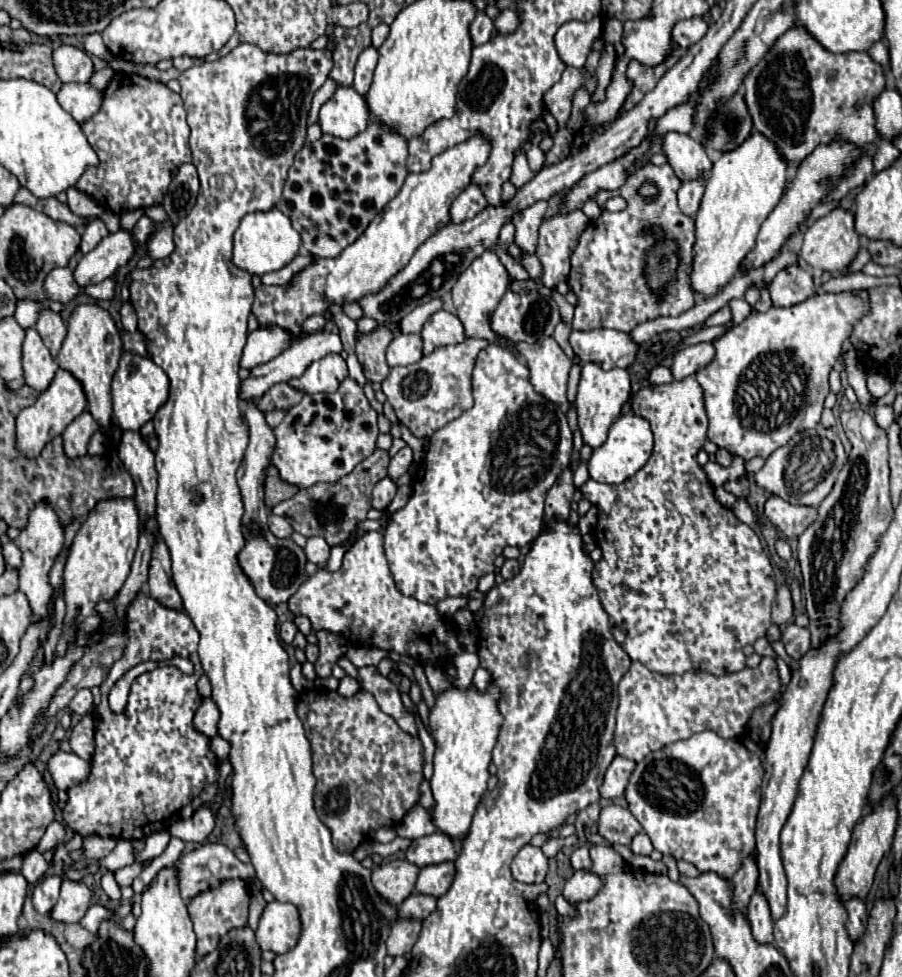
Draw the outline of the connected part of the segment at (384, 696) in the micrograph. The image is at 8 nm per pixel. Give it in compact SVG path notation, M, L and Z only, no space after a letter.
M362 666L362 668L358 668L358 682L360 682L360 686L362 686L366 692L370 692L370 694L376 698L378 706L380 706L386 714L390 714L390 716L394 716L394 718L398 720L398 724L400 724L408 734L418 736L414 718L412 718L412 714L404 708L404 704L402 704L402 700L400 700L398 686L396 686L392 680L388 680L386 676L382 676L376 666Z

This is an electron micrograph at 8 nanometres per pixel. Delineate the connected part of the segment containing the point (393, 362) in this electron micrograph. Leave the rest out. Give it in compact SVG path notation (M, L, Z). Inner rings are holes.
M396 334L388 346L386 360L388 366L408 366L422 358L422 342L420 334Z

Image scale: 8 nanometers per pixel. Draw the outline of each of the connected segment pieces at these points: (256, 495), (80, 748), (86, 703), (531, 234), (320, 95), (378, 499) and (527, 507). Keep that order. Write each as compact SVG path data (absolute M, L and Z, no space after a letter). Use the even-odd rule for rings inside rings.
M254 400L246 404L244 420L248 424L248 448L244 452L242 464L236 472L238 478L238 488L242 494L242 504L244 504L244 516L242 516L242 532L244 532L244 550L240 550L240 568L244 570L246 578L252 582L256 594L268 602L270 606L288 602L288 598L306 582L304 566L306 566L306 554L304 550L290 538L282 540L276 538L268 530L268 514L270 510L264 506L264 478L266 478L266 468L270 466L270 456L274 450L274 430L266 424L264 414L256 408Z
M88 716L88 718L82 718L72 730L70 730L70 746L72 750L84 758L84 760L90 760L92 758L92 752L94 752L94 746L92 746L92 734L94 734L94 724L90 722L94 716ZM84 742L88 742L88 746L84 746Z
M88 688L78 690L76 696L74 696L72 702L70 702L70 708L72 708L74 714L80 714L80 716L88 714L88 712L92 710L92 692L90 692Z
M540 200L532 204L530 208L514 214L514 226L516 226L516 236L514 242L524 254L534 254L536 252L536 238L538 238L538 228L544 220L548 202Z
M328 78L326 82L324 82L324 86L316 92L316 96L314 96L314 102L312 102L312 110L310 110L310 118L308 118L308 124L314 124L316 120L318 120L318 112L320 112L320 108L322 108L322 104L334 94L334 90L336 90L338 86L336 86L336 82L332 82L332 78Z
M388 476L382 478L382 480L374 486L374 492L372 492L372 506L374 506L376 510L386 510L388 504L392 502L394 494L396 494L396 482L390 480Z
M486 346L484 350L480 350L476 366L474 366L474 374L472 374L472 388L474 388L474 406L470 410L466 410L460 418L448 422L448 426L440 428L432 438L430 438L430 448L428 448L428 456L424 458L424 464L420 468L420 472L414 476L412 480L412 494L406 502L406 506L398 512L394 512L384 528L384 552L390 564L390 570L394 574L396 580L396 588L410 598L416 598L420 602L426 604L438 604L440 600L448 598L448 596L470 596L470 592L476 590L478 580L488 574L494 572L494 560L496 556L502 554L504 546L526 546L530 544L544 522L544 498L546 492L550 490L550 486L556 482L556 478L562 474L562 470L570 464L570 454L572 454L572 430L568 426L566 416L562 414L562 410L554 404L548 402L544 396L540 396L534 386L530 384L530 372L528 366L518 360L512 352L500 348L500 346Z

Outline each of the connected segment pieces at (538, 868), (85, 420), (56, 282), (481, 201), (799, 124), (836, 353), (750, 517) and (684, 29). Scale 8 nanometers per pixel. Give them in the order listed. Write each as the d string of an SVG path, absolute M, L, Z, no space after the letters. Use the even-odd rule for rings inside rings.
M532 844L522 846L512 860L512 876L518 882L524 884L544 882L546 872L548 872L548 858L542 854L540 848Z
M84 410L78 418L74 418L68 424L68 428L64 430L64 434L62 434L64 436L66 456L70 456L70 458L84 456L88 440L96 430L100 430L100 426L98 426L98 422L92 418L92 414L88 410Z
M56 268L48 272L48 278L44 278L44 294L50 300L68 304L78 296L78 292L80 286L74 282L70 268Z
M468 186L464 192L452 202L450 210L450 222L460 224L464 220L474 218L482 208L486 206L486 198L478 186Z
M792 26L786 30L768 50L768 54L748 72L744 78L746 104L754 120L754 130L764 134L770 142L776 142L776 150L784 154L788 166L798 166L812 150L820 144L830 144L836 138L854 144L856 148L864 148L870 140L876 140L876 114L872 110L872 98L884 90L884 70L878 66L866 52L848 52L848 54L832 54L824 50L804 26Z
M850 290L838 294L824 292L790 308L772 306L768 312L752 310L744 322L714 340L716 358L706 368L696 372L696 380L704 390L704 408L710 420L708 440L718 444L718 448L726 448L730 454L750 460L752 456L768 458L794 434L816 428L820 422L824 398L830 392L828 374L842 354L844 340L852 334L854 324L864 314L868 314L868 290ZM796 364L800 364L806 372L804 394L796 394Z
M742 500L742 502L736 502L736 506L734 506L732 510L734 510L734 514L738 516L738 520L742 520L744 524L754 524L756 516L754 516L754 510L750 508L750 504L748 504L746 500Z
M702 18L680 20L680 22L676 22L676 26L672 26L672 42L680 48L690 48L706 34L706 30L708 30L708 26Z

